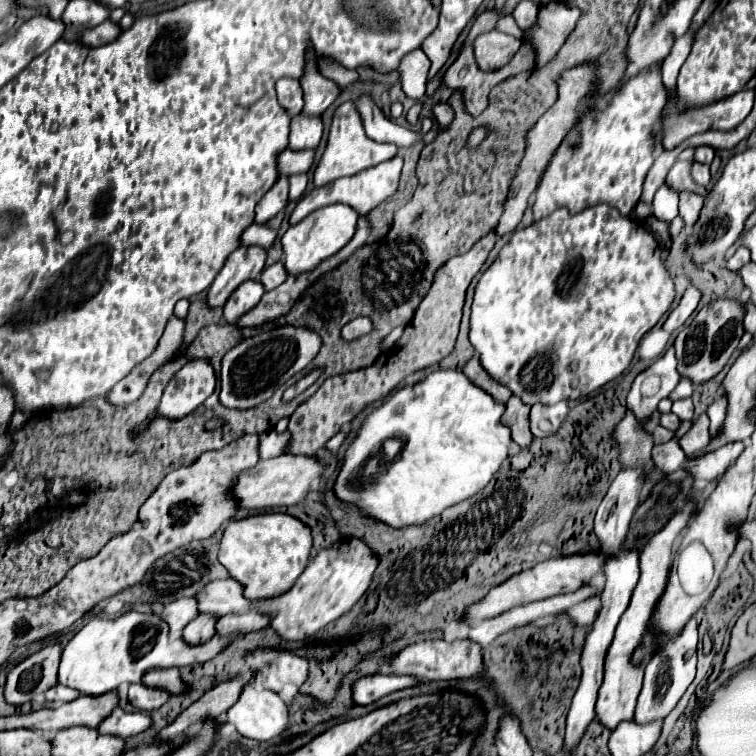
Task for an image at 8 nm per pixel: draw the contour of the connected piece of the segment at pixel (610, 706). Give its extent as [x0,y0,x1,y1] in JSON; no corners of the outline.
[597,500,695,730]

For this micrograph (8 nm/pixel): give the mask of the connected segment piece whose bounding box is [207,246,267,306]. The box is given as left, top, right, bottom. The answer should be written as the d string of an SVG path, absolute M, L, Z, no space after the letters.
M245 246L237 248L213 280L209 288L209 304L223 306L229 294L245 280L259 280L263 266L267 260L267 250L261 246Z

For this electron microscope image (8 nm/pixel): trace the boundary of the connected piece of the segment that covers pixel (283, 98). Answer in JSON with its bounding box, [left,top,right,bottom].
[277,78,303,116]

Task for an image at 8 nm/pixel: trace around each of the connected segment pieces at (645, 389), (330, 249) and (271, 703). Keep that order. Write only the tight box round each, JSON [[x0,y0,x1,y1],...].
[[627,346,679,422],[281,204,359,274],[227,686,287,740]]

